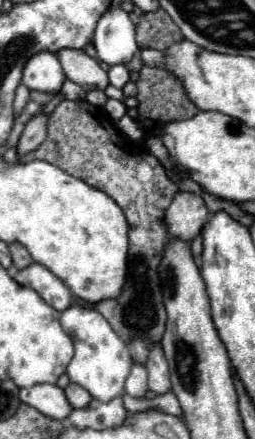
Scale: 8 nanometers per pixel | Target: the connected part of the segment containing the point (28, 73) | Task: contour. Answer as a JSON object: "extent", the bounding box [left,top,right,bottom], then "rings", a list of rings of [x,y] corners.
{"extent":[21,51,65,93],"rings":[[[49,51],[31,55],[23,67],[21,83],[31,91],[59,93],[63,81],[65,81],[65,73],[61,69],[61,63]]]}

